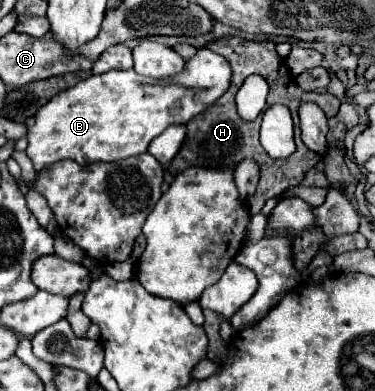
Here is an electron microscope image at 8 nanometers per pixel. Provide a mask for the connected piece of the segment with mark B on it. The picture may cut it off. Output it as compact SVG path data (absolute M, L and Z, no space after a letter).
M198 49L198 53L188 59L184 71L166 83L146 83L134 69L128 71L106 71L102 75L92 75L72 89L58 93L46 107L40 107L34 115L34 123L28 127L28 157L34 163L34 171L42 171L58 161L72 159L80 165L90 163L110 163L118 159L126 159L138 153L144 153L154 137L158 137L168 125L184 125L194 115L202 113L208 105L220 99L230 87L230 65L224 57L210 49Z

